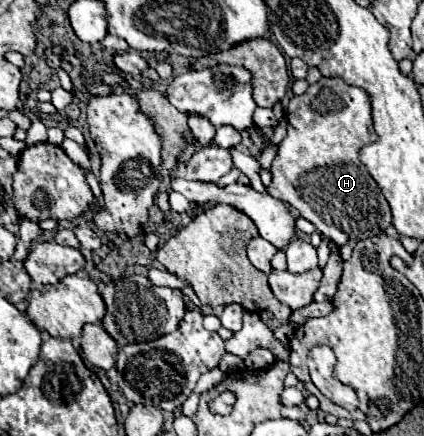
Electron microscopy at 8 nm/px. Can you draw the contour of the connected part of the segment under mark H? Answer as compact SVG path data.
M321 78L317 84L311 84L305 94L291 98L285 118L289 122L289 128L273 160L273 182L267 192L273 198L283 200L291 208L295 208L299 216L309 220L323 236L333 240L337 246L343 246L341 234L347 234L349 242L355 242L385 232L385 228L391 224L389 204L381 194L377 182L359 162L359 150L377 140L375 128L371 124L371 102L367 98L367 92L345 84L341 78Z

